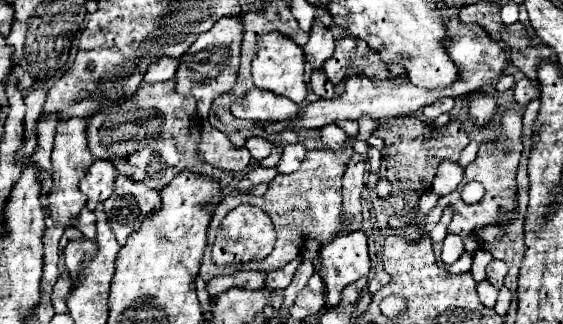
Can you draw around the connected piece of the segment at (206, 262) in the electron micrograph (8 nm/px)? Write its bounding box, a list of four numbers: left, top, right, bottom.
[200,250,234,282]

